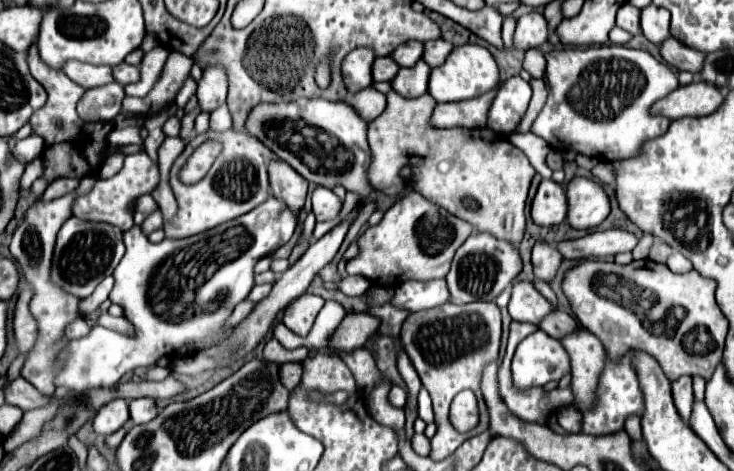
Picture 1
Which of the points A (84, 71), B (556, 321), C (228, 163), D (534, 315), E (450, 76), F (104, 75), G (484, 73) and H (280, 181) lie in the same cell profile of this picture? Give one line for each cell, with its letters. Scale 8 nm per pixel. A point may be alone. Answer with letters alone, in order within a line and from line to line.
A F
B
C
D
E G
H

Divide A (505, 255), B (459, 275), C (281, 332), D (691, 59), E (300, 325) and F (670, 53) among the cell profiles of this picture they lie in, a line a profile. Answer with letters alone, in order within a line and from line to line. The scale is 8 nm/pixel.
A B
C
D F
E

